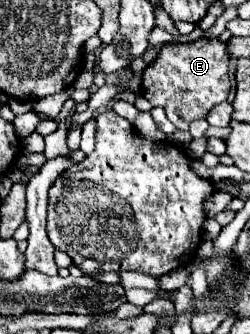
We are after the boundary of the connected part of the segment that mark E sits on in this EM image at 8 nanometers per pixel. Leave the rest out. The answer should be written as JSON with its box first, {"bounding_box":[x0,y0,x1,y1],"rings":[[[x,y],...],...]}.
{"bounding_box":[141,38,231,130],"rings":[[[197,38],[185,44],[165,44],[157,58],[143,70],[141,96],[145,96],[153,106],[165,108],[167,118],[179,130],[189,130],[193,120],[205,118],[215,104],[227,100],[231,90],[229,60],[231,56],[227,56],[227,44],[219,38]]]}

